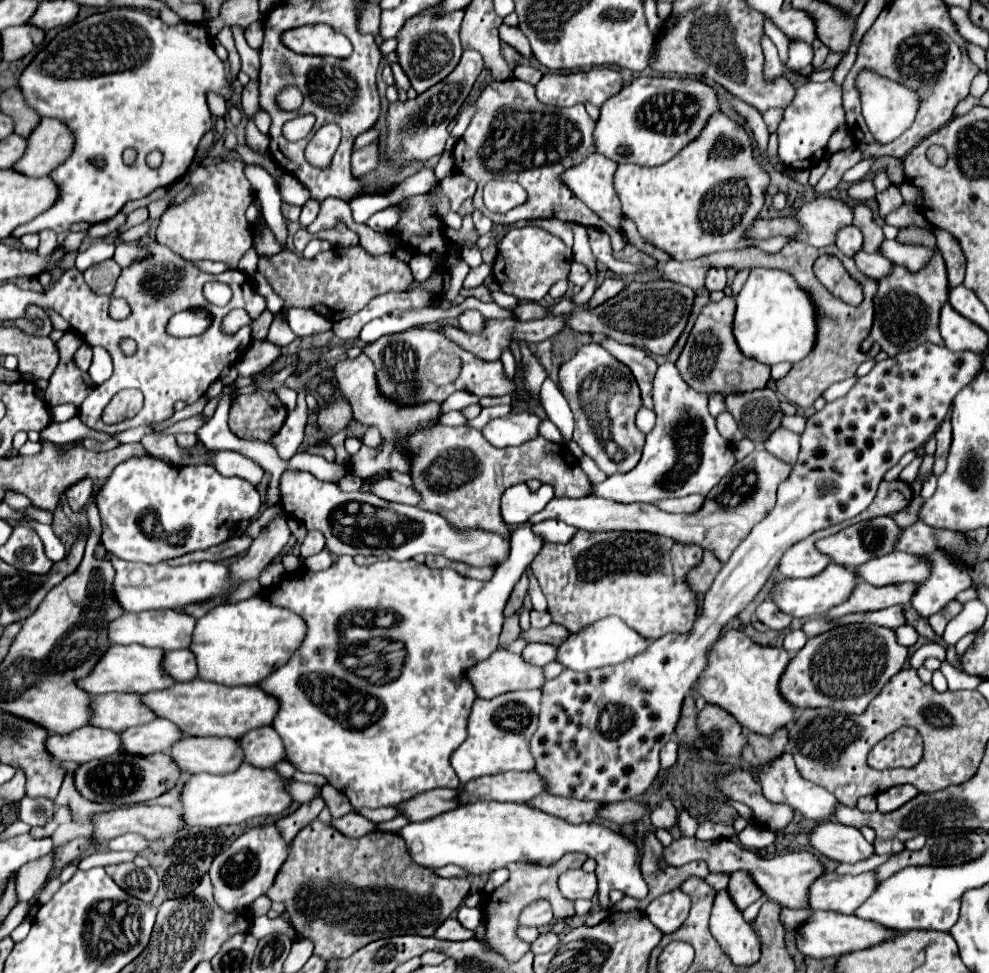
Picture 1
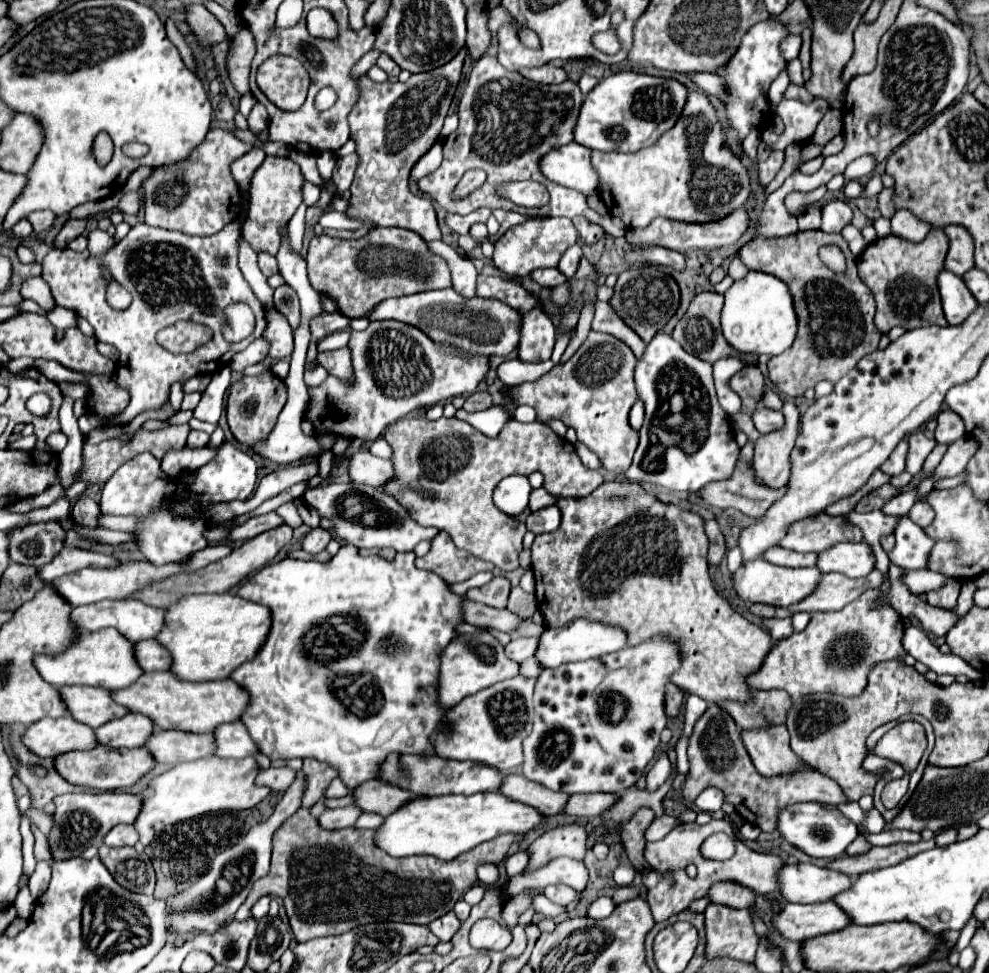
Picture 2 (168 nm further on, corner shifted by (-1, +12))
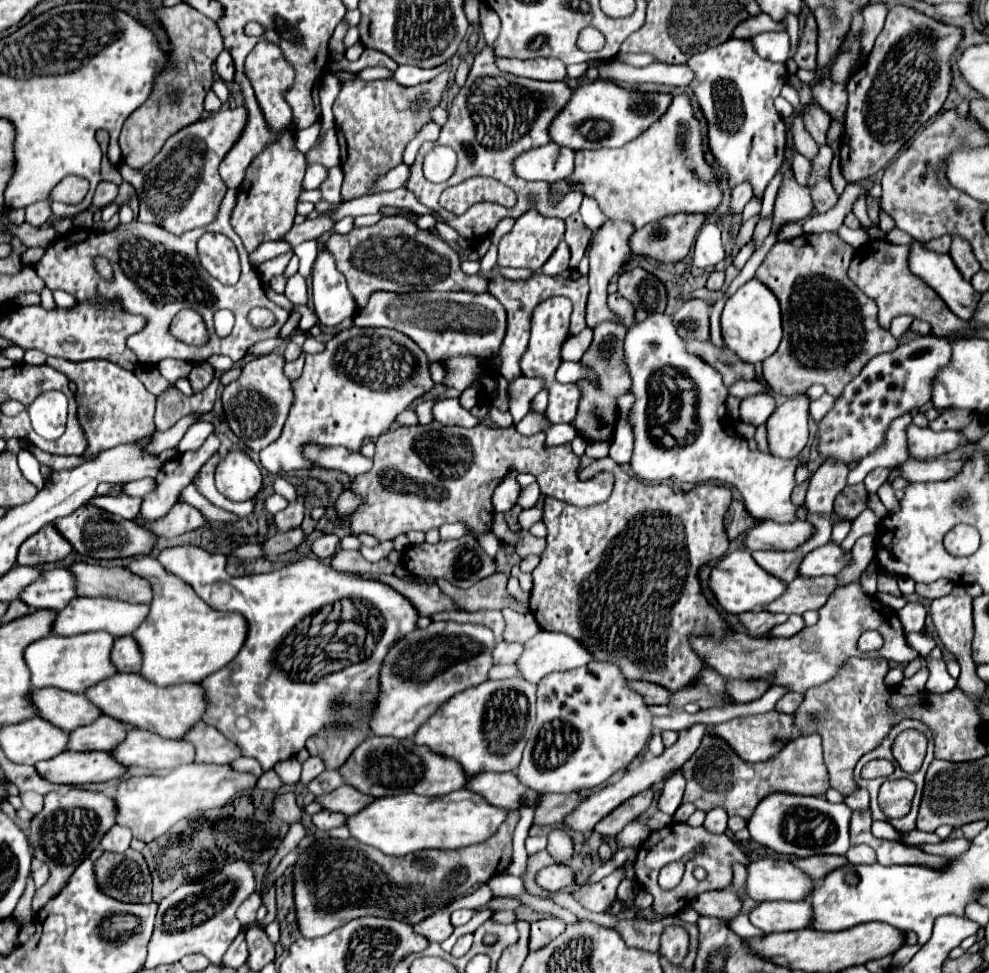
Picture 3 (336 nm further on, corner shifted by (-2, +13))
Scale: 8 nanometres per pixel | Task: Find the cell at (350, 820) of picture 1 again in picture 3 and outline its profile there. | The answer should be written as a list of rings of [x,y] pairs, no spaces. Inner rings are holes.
[[[319,811],[313,815],[313,825],[319,829],[319,831],[329,831],[329,829],[335,829],[339,825],[345,825],[347,821],[347,815],[343,813],[333,813],[333,811]]]

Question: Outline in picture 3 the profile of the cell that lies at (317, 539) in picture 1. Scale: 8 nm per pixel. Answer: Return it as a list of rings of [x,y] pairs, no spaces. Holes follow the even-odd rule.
[[[325,533],[313,541],[311,551],[317,559],[331,559],[335,555],[337,543],[339,543],[339,537],[335,533]]]

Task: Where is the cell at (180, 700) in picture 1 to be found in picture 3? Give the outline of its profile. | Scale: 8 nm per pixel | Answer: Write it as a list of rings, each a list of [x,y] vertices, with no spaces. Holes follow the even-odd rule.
[[[117,673],[113,679],[105,679],[105,683],[97,683],[97,687],[89,687],[85,695],[101,707],[105,715],[111,715],[115,719],[133,723],[139,729],[153,731],[161,737],[171,737],[179,739],[185,737],[187,731],[201,721],[205,707],[207,707],[207,697],[203,691],[203,685],[199,683],[181,683],[173,687],[157,687],[149,679],[145,679],[139,673]]]

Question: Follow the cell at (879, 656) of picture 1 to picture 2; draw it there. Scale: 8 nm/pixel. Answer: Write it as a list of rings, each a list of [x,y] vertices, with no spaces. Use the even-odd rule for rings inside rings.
[[[868,590],[838,612],[816,612],[802,632],[778,640],[764,658],[760,672],[748,676],[752,690],[786,690],[792,698],[830,692],[854,698],[864,692],[872,664],[884,660],[904,660],[902,648],[904,620],[888,604],[880,604],[880,590]]]

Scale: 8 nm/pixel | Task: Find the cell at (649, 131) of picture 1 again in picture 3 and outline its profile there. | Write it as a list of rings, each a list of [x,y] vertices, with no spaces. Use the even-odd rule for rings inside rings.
[[[597,79],[593,83],[583,83],[569,101],[569,107],[557,115],[553,121],[553,143],[575,151],[581,149],[603,149],[603,147],[623,147],[637,135],[645,133],[661,115],[667,113],[673,95],[669,93],[641,93],[619,87],[613,81]]]

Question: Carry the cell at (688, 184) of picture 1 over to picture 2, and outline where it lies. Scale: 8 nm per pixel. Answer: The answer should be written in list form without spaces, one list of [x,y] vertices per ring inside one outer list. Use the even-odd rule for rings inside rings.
[[[690,92],[688,94],[688,100],[684,104],[684,112],[680,116],[680,120],[676,122],[676,128],[670,128],[668,132],[664,132],[664,136],[660,136],[660,140],[656,140],[656,144],[652,144],[652,148],[642,148],[640,152],[592,152],[592,168],[596,168],[596,174],[598,174],[598,180],[600,180],[600,188],[598,188],[598,194],[600,198],[604,200],[608,212],[616,218],[620,218],[626,228],[646,228],[654,218],[658,216],[664,216],[664,218],[672,218],[672,220],[682,220],[682,222],[712,222],[712,220],[720,220],[724,216],[728,216],[732,210],[740,208],[748,196],[750,196],[750,180],[748,180],[748,172],[746,168],[742,166],[742,162],[726,148],[724,144],[724,130],[720,130],[720,122],[716,118],[716,112],[712,110],[708,98],[702,94],[702,92]],[[690,160],[696,160],[694,166],[690,164]]]

